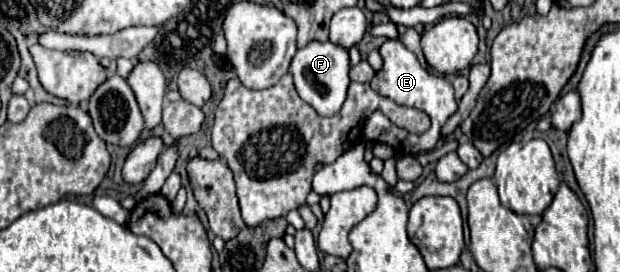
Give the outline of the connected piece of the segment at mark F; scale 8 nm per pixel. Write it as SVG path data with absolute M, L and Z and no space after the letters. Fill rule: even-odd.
M311 41L307 47L299 49L291 61L291 67L289 67L293 79L295 79L295 87L297 87L297 93L319 113L319 115L335 115L345 97L347 97L347 85L351 83L349 81L349 53L347 49L343 47L337 47L333 45L331 41L325 41L325 43L317 43L317 41Z

